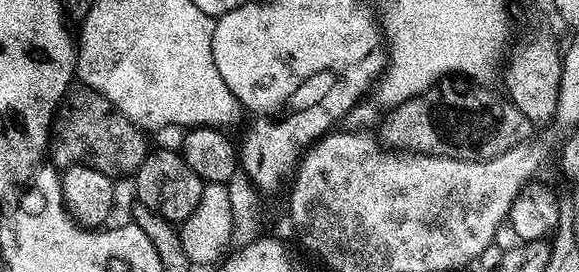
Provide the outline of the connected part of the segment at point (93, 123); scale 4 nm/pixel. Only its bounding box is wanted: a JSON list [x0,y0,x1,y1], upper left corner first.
[48,84,148,179]

